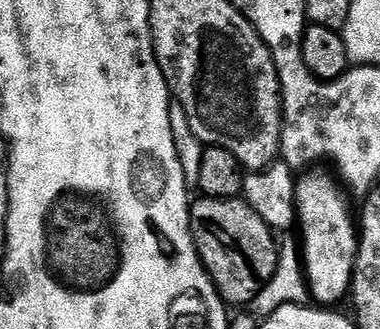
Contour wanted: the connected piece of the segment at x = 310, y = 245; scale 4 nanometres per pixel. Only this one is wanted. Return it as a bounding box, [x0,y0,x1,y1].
[296,176,359,306]

